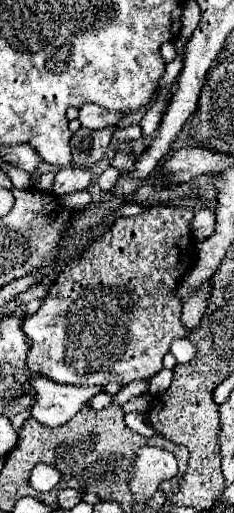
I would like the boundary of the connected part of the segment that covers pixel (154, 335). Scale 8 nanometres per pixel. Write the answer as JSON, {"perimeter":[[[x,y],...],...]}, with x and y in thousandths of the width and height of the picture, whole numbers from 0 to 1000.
{"perimeter":[[[650,402],[632,409],[615,409],[607,417],[590,421],[547,421],[547,425],[513,425],[479,444],[470,452],[453,452],[453,460],[436,460],[436,468],[419,468],[419,476],[402,476],[402,483],[376,483],[376,491],[350,491],[350,499],[316,511],[299,511],[299,519],[274,522],[274,530],[248,538],[248,546],[222,554],[205,577],[188,581],[171,604],[145,612],[145,616],[120,616],[103,624],[103,647],[120,651],[120,659],[137,663],[137,678],[128,678],[128,694],[120,694],[120,710],[128,710],[128,721],[137,725],[162,725],[179,733],[205,733],[214,741],[231,745],[256,745],[256,749],[299,749],[308,745],[308,717],[299,713],[325,713],[325,749],[410,749],[419,737],[427,737],[427,725],[444,725],[419,706],[462,706],[462,745],[521,745],[521,749],[547,749],[564,741],[590,741],[590,737],[641,737],[658,733],[684,717],[692,717],[692,698],[701,690],[726,686],[726,671],[761,659],[795,659],[812,655],[812,643],[769,628],[769,616],[778,616],[778,596],[769,596],[769,585],[761,577],[744,577],[744,561],[761,558],[761,546],[778,542],[778,534],[812,530],[812,522],[829,519],[829,507],[838,507],[838,472],[821,464],[821,452],[812,452],[812,433],[829,425],[829,413],[803,409],[803,405],[744,405],[744,402]]]}

